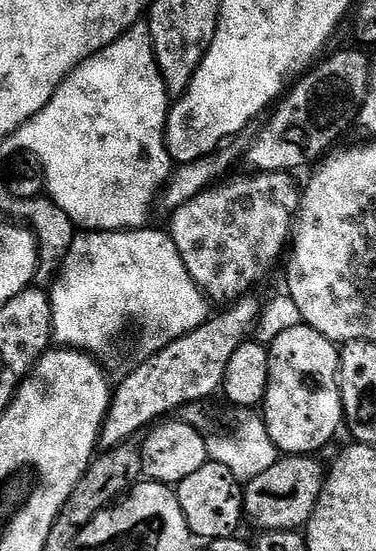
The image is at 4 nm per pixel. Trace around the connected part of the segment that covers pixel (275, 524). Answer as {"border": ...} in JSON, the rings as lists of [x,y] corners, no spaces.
{"border":[[[314,456],[279,457],[268,472],[260,472],[244,486],[244,514],[259,526],[259,531],[297,531],[309,522],[312,512],[322,495],[324,466]]]}

